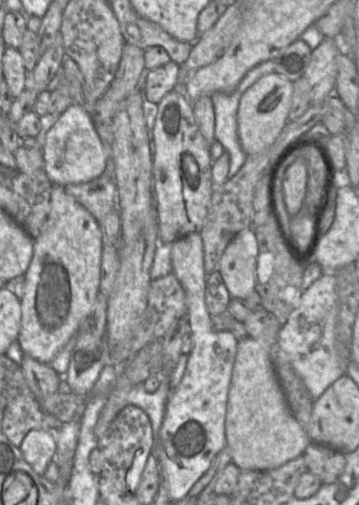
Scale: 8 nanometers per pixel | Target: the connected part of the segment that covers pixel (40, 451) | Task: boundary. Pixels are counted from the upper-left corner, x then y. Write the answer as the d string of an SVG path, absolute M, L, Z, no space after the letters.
M41 428L30 430L20 445L24 459L41 476L44 476L56 449L57 445L51 434Z

